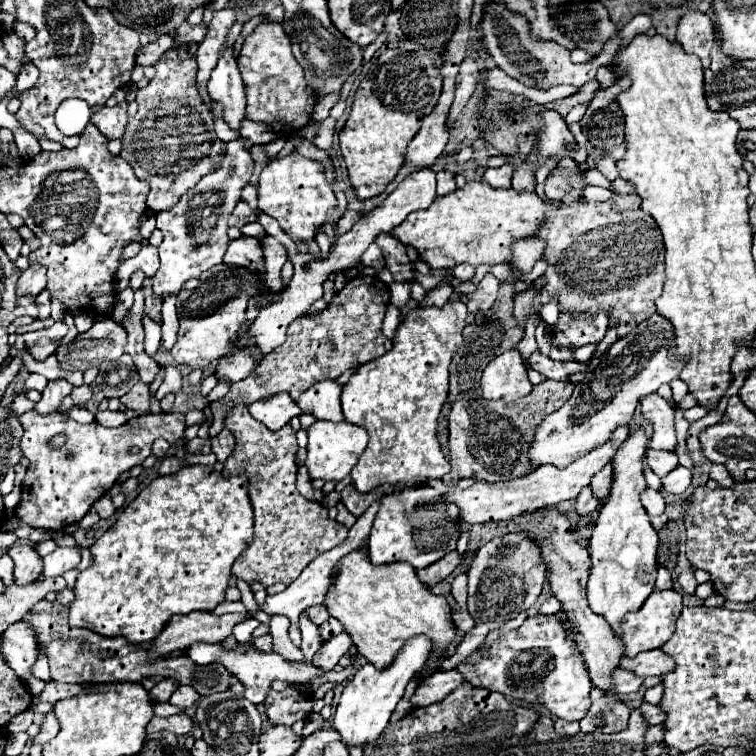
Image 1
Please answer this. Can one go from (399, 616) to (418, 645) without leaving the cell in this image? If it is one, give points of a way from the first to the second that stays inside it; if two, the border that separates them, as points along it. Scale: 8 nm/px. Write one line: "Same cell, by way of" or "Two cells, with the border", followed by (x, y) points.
Two cells, with the border (386, 668), (391, 662), (395, 661), (395, 656), (397, 656), (407, 640), (416, 635), (425, 635), (431, 639), (432, 652), (424, 671)

